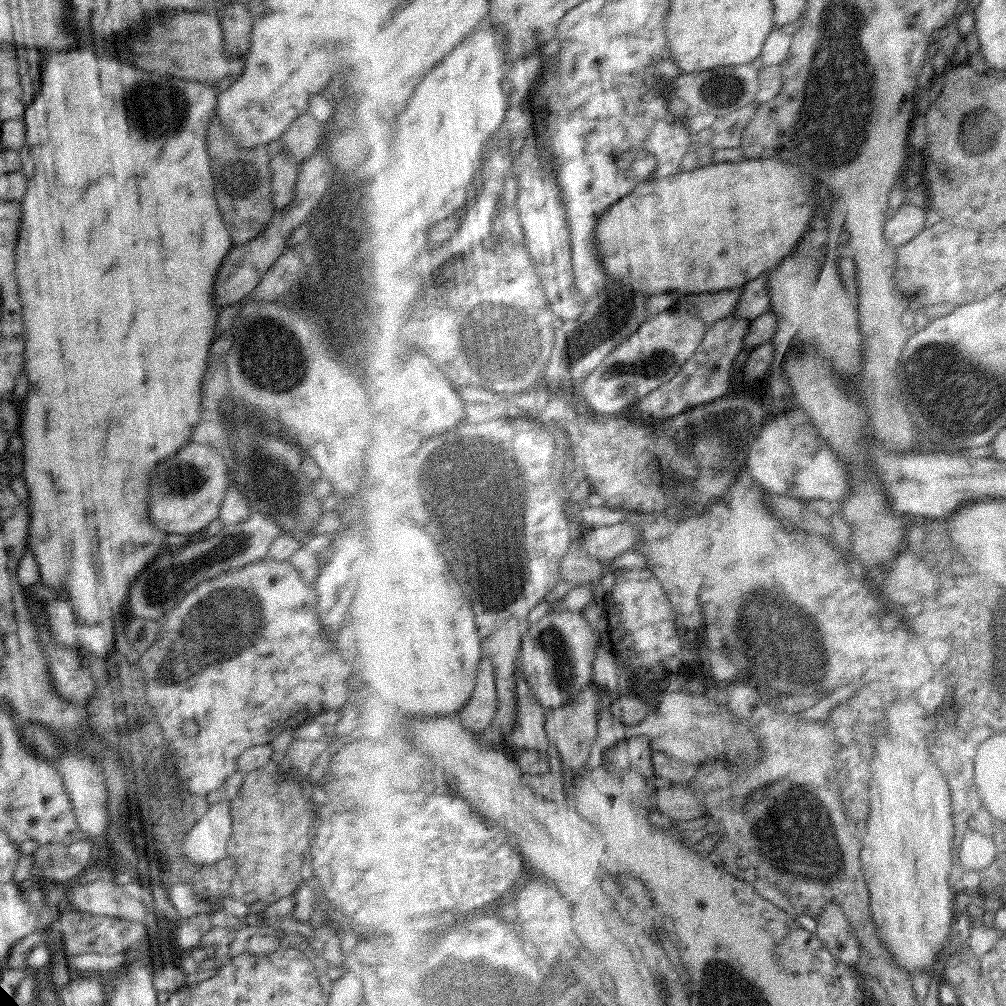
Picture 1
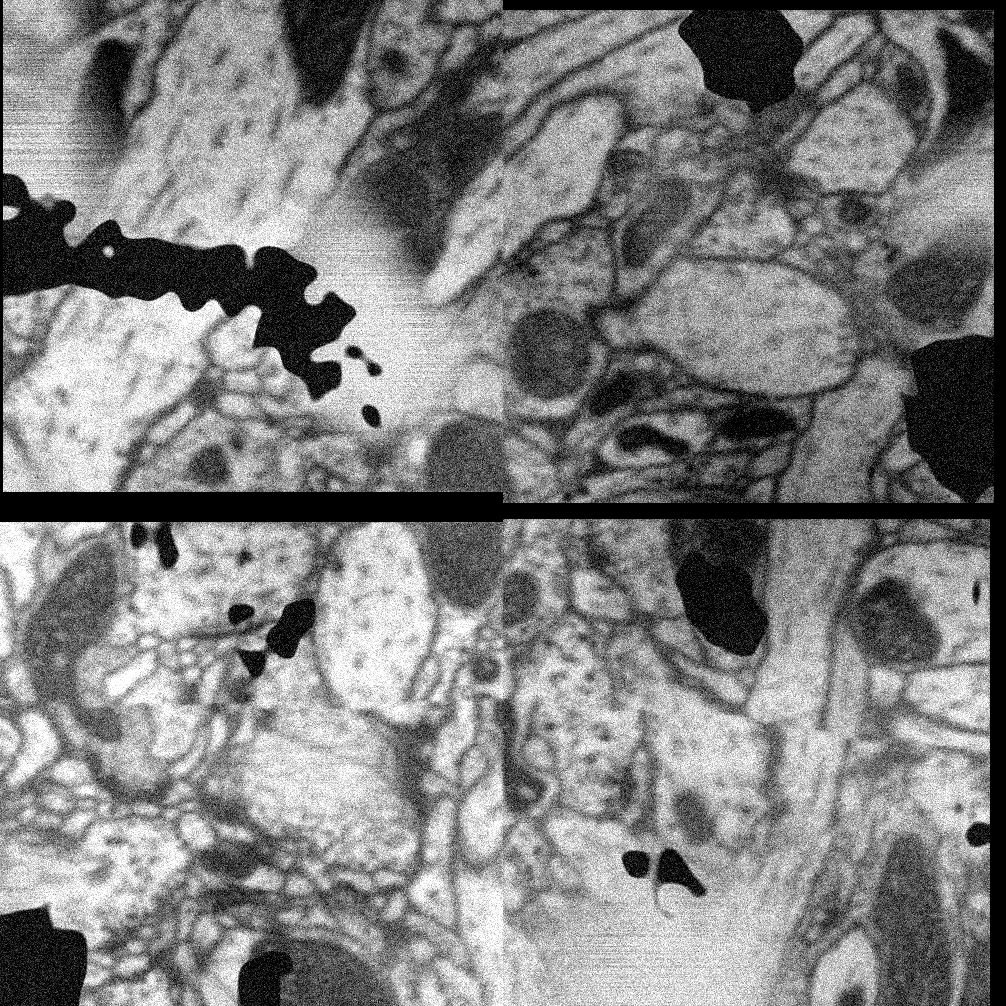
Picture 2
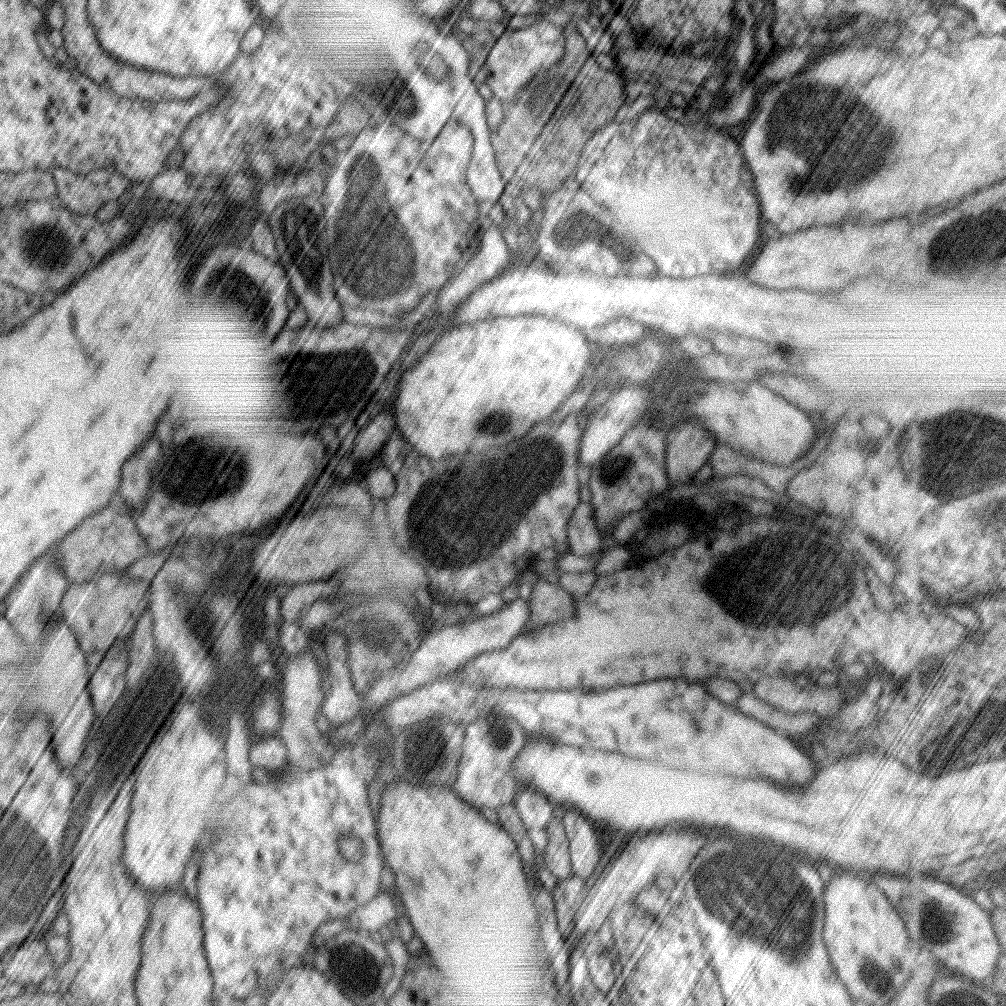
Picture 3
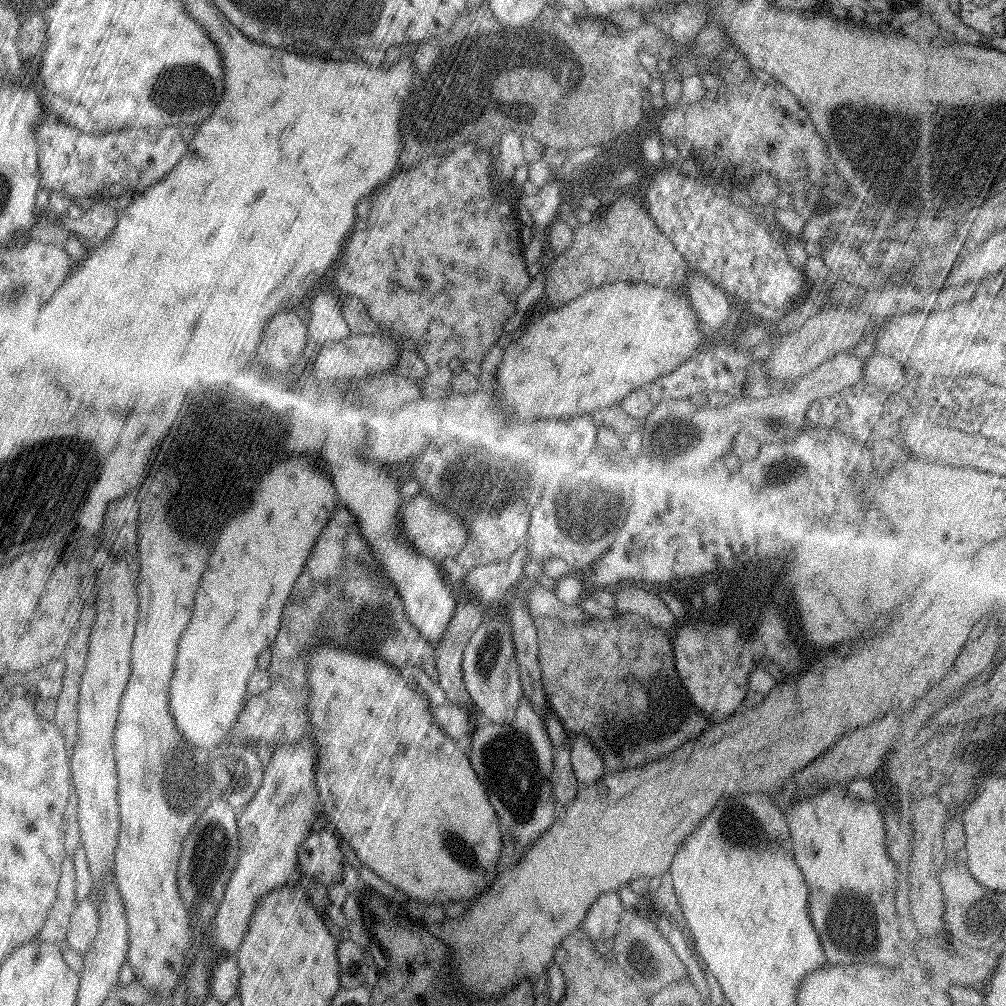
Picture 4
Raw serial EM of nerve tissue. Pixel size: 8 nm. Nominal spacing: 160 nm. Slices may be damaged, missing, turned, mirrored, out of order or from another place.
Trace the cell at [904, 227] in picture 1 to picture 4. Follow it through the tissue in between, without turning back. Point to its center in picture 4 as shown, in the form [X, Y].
[598, 921]

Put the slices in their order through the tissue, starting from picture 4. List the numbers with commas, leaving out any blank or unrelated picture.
4, 2, 1, 3

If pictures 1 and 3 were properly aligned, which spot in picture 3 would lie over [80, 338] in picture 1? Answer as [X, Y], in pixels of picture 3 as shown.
[71, 346]

